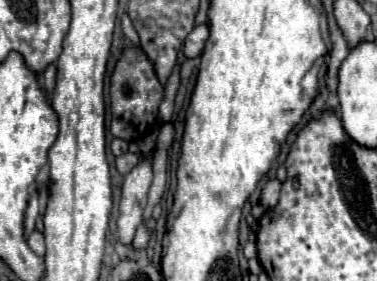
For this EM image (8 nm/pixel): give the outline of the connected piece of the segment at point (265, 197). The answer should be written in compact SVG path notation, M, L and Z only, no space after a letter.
M275 178L275 180L269 180L265 184L265 188L261 190L261 206L265 210L277 206L277 200L279 200L279 190L281 190L281 182Z

